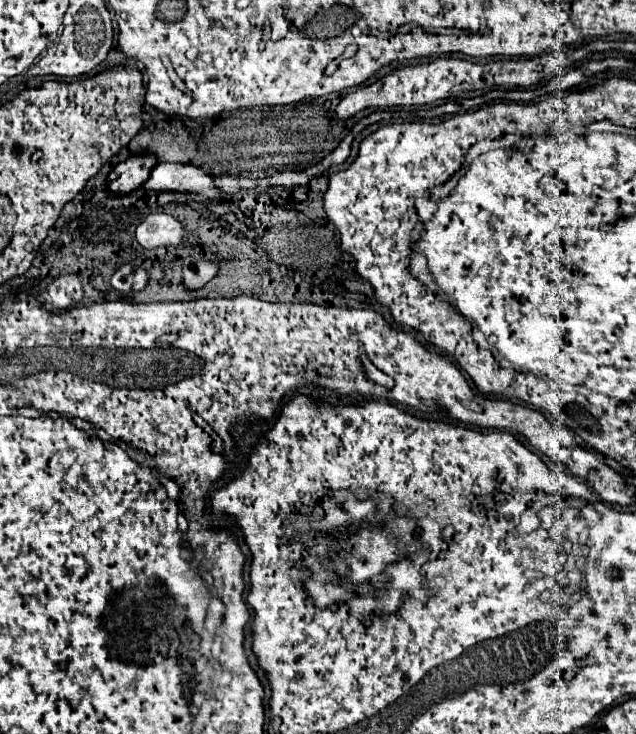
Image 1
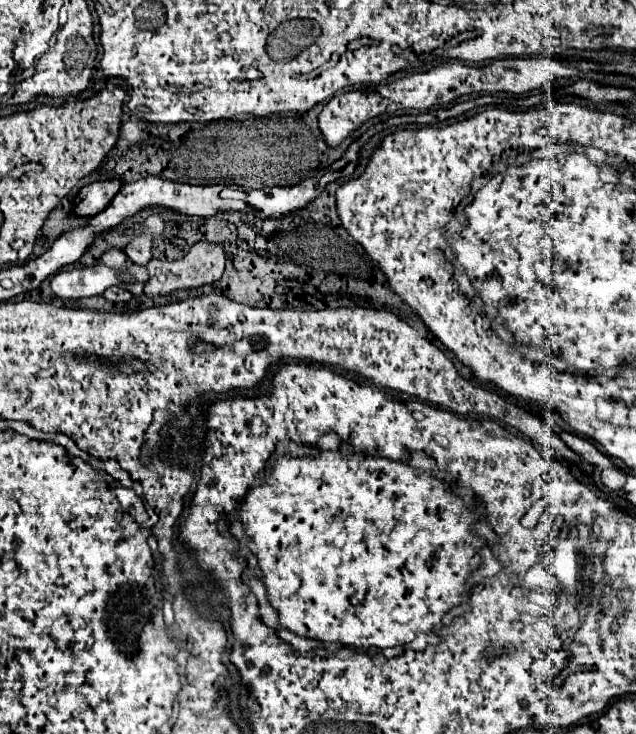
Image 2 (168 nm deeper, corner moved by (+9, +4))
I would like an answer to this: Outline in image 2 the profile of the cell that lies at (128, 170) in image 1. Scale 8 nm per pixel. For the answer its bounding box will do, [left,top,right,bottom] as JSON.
[74,177,122,215]

